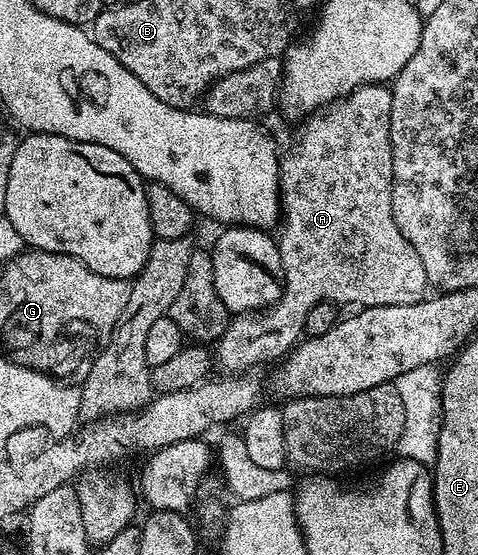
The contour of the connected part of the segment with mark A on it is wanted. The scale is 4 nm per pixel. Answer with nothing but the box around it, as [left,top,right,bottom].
[214,84,430,375]

